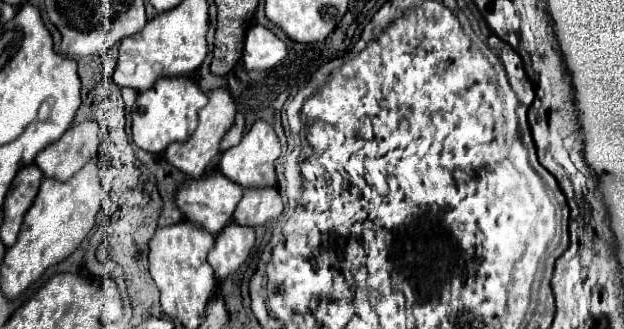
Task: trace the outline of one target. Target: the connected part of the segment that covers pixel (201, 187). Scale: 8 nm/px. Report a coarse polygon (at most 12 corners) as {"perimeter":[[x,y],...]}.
{"perimeter":[[220,172],[190,178],[176,208],[216,236],[242,188]]}

